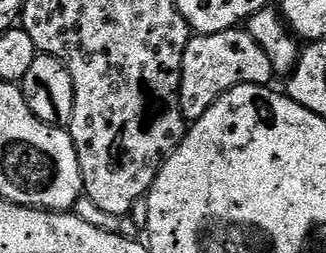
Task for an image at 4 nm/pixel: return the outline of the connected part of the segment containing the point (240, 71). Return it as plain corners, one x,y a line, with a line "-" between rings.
234,28
190,37
181,65
181,111
186,123
197,122
199,116
203,116
203,112
207,112
207,108
211,108
211,104
231,88
243,84
269,86
274,78
267,52
259,48
248,29

